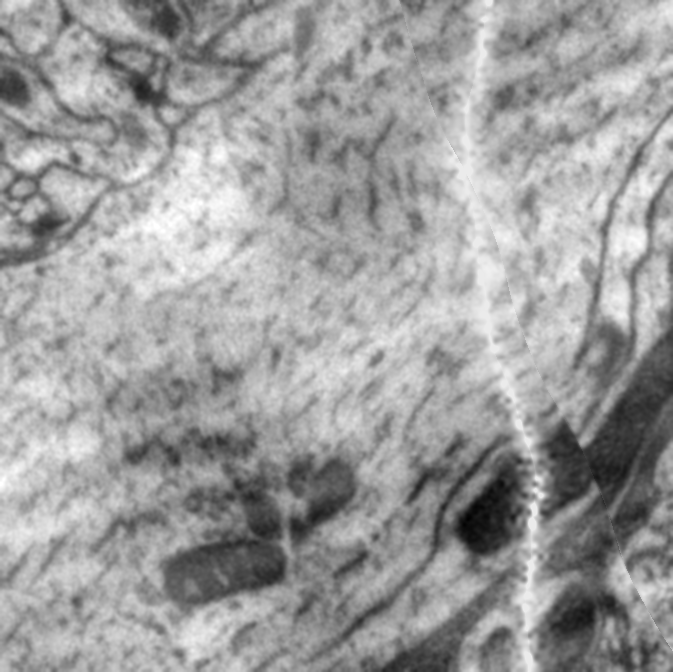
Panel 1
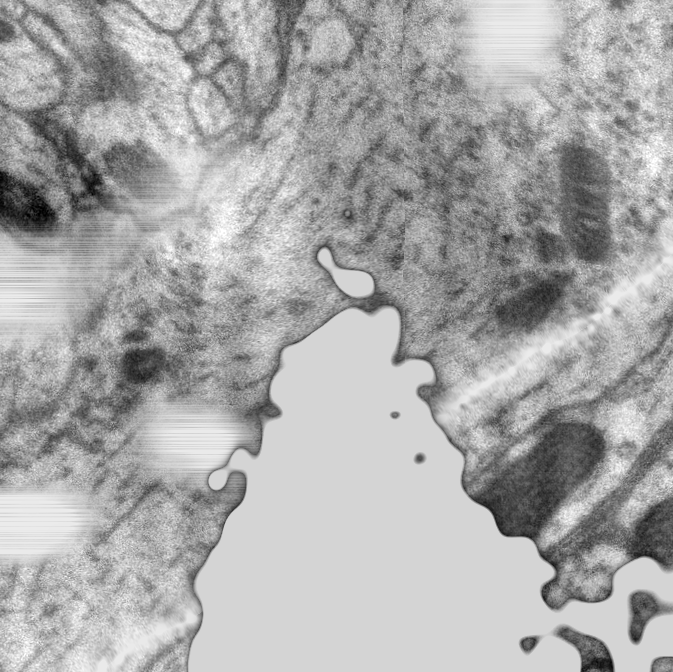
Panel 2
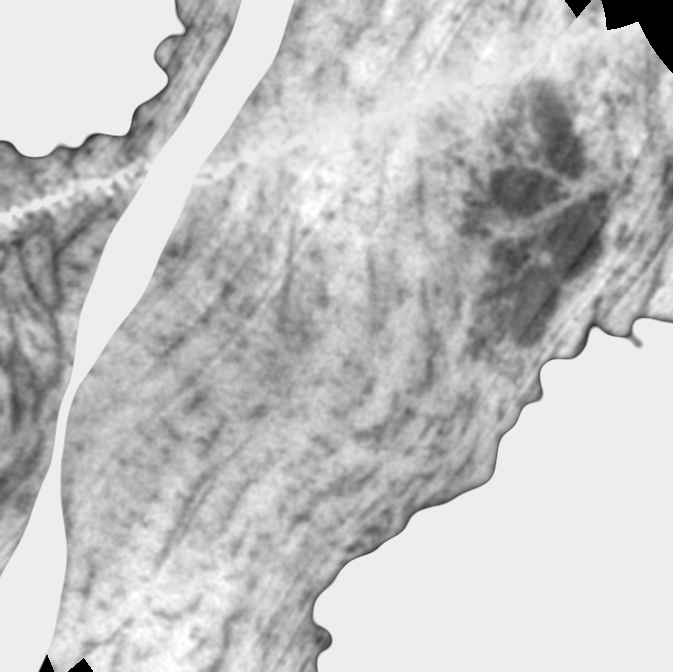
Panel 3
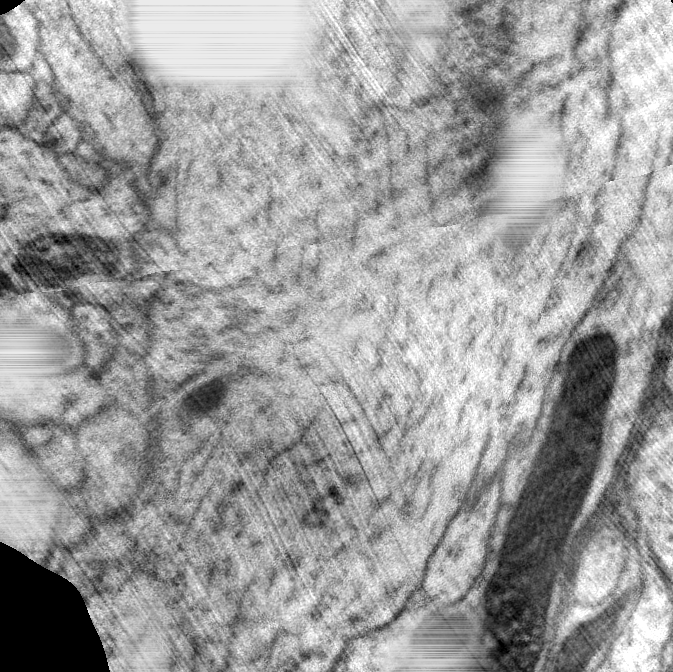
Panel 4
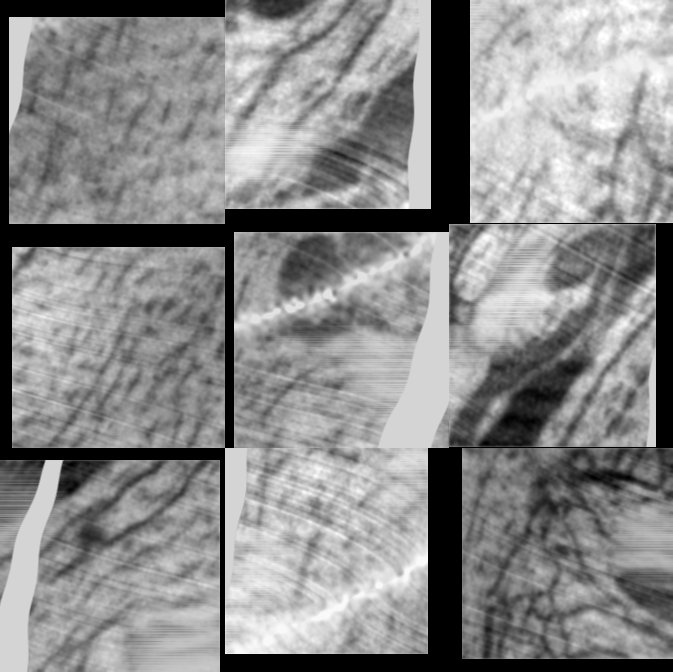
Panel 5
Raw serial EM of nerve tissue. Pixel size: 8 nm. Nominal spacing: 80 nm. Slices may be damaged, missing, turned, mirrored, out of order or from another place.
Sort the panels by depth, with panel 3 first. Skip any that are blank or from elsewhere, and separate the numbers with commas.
3, 5, 1, 2, 4

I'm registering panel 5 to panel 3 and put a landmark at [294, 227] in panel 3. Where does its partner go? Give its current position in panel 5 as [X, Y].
[170, 37]

